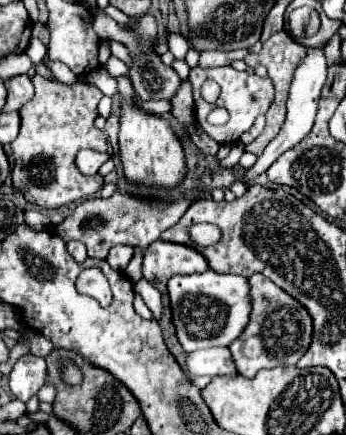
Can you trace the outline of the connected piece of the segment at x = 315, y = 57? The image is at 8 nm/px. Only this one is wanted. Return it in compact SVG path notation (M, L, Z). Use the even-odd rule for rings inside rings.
M315 47L315 49L307 49L307 55L303 57L303 61L299 63L299 67L295 69L293 73L293 81L291 81L291 89L289 89L289 99L287 99L287 119L279 131L279 135L267 145L267 149L263 151L263 155L257 159L257 163L253 167L249 167L245 171L245 175L241 179L237 179L229 189L235 193L235 197L241 197L249 183L265 173L269 169L269 165L273 161L277 161L277 157L281 157L287 149L295 147L299 141L303 141L303 137L307 137L307 133L311 131L311 125L315 121L315 115L317 115L317 101L319 101L319 93L321 93L321 87L325 83L325 77L327 77L327 61L325 61L325 53L323 53L323 47Z

